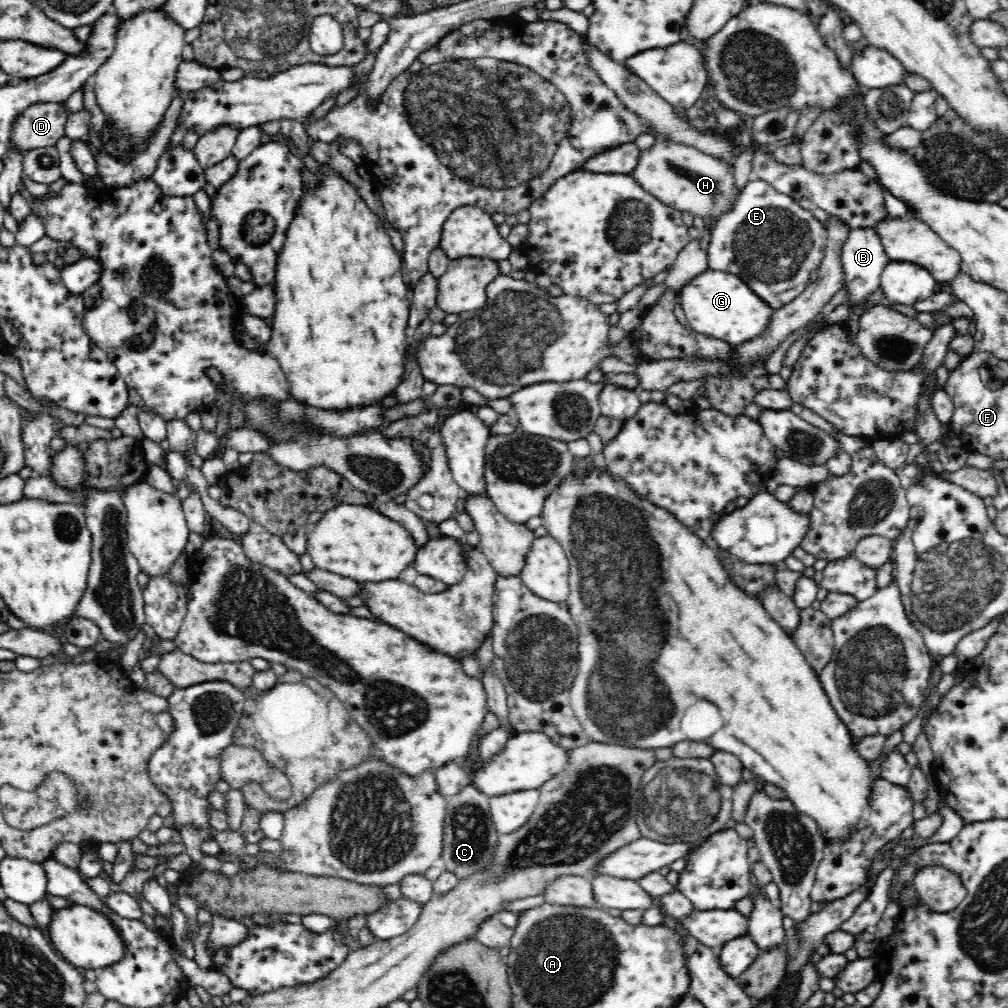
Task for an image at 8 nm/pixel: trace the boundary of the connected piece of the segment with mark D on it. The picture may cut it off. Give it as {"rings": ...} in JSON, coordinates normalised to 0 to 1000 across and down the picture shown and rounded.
{"rings":[[[36,103],[16,119],[10,147],[32,150],[56,144],[63,136],[66,113],[64,103]]]}

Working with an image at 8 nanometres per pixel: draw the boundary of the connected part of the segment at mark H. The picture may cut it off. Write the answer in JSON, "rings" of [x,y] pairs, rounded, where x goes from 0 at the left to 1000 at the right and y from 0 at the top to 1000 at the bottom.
{"rings":[[[652,140],[642,149],[637,149],[633,153],[633,162],[624,175],[661,204],[667,204],[676,210],[681,208],[688,214],[704,212],[706,218],[718,212],[718,208],[726,204],[734,190],[728,185],[728,169],[690,147],[663,140]]]}

